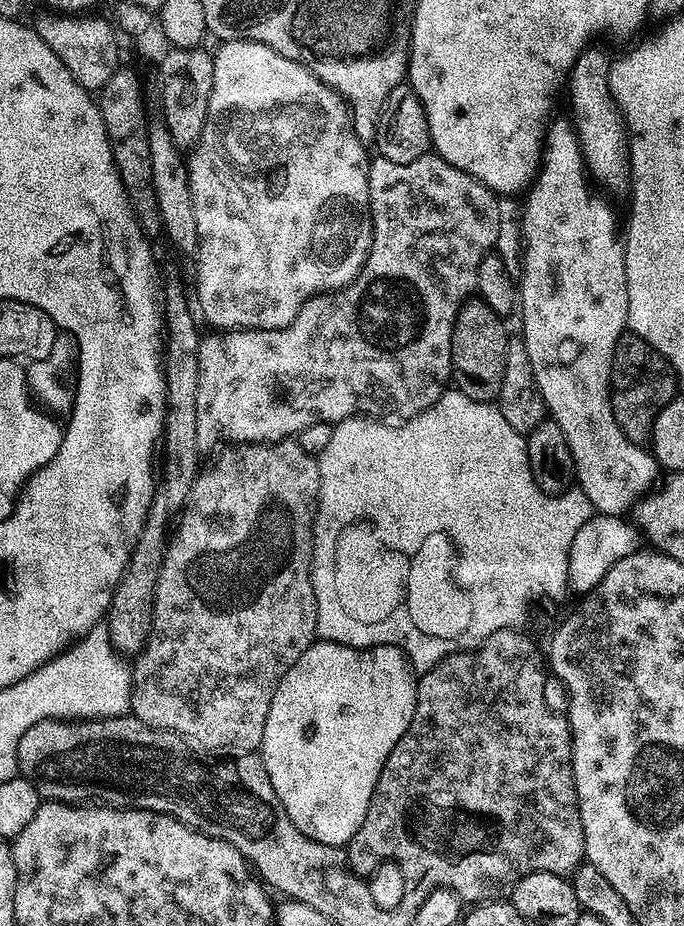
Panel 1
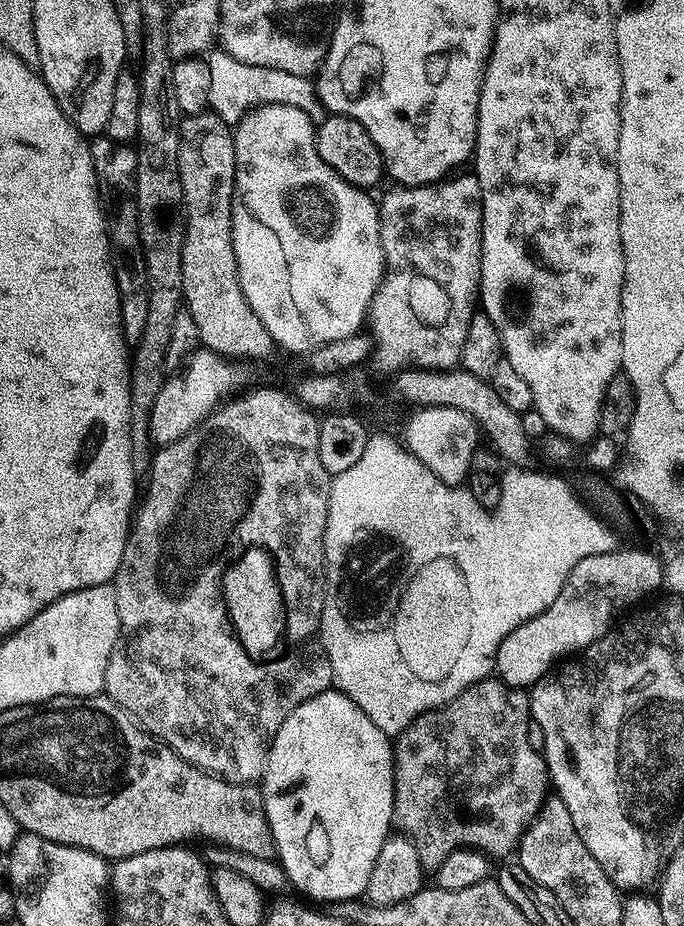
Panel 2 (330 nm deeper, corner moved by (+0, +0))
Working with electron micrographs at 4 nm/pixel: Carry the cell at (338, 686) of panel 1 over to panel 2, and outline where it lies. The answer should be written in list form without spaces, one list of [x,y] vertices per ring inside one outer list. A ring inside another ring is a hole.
[[[329,690],[319,692],[314,698],[302,702],[294,711],[288,715],[286,722],[278,730],[273,738],[272,745],[268,748],[268,761],[264,767],[262,777],[262,791],[264,794],[264,809],[268,825],[272,831],[272,837],[276,843],[276,856],[279,859],[284,872],[288,875],[289,885],[297,888],[306,896],[323,902],[335,902],[337,900],[354,900],[363,897],[368,890],[370,882],[370,870],[374,870],[374,862],[378,858],[378,850],[382,850],[385,840],[390,835],[393,827],[392,810],[394,808],[394,766],[392,765],[392,754],[394,751],[393,741],[362,710],[351,698],[342,691]]]

